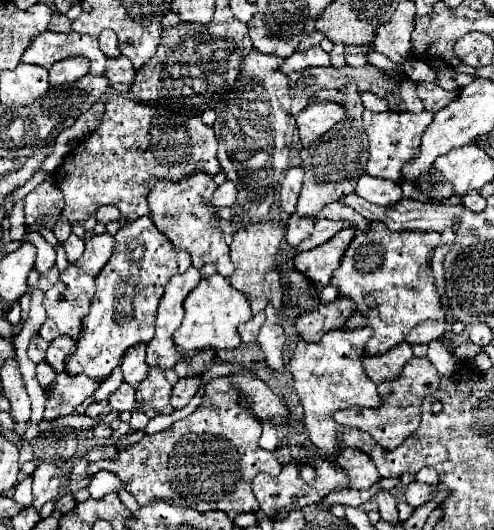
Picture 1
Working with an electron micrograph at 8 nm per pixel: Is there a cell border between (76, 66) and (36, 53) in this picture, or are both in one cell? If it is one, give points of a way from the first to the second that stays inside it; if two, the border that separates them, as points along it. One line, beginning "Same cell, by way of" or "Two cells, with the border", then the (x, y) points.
Two cells, with the border (48, 70), (59, 61), (64, 61), (70, 59), (71, 57), (81, 56), (87, 57), (87, 59), (90, 61), (90, 72)

